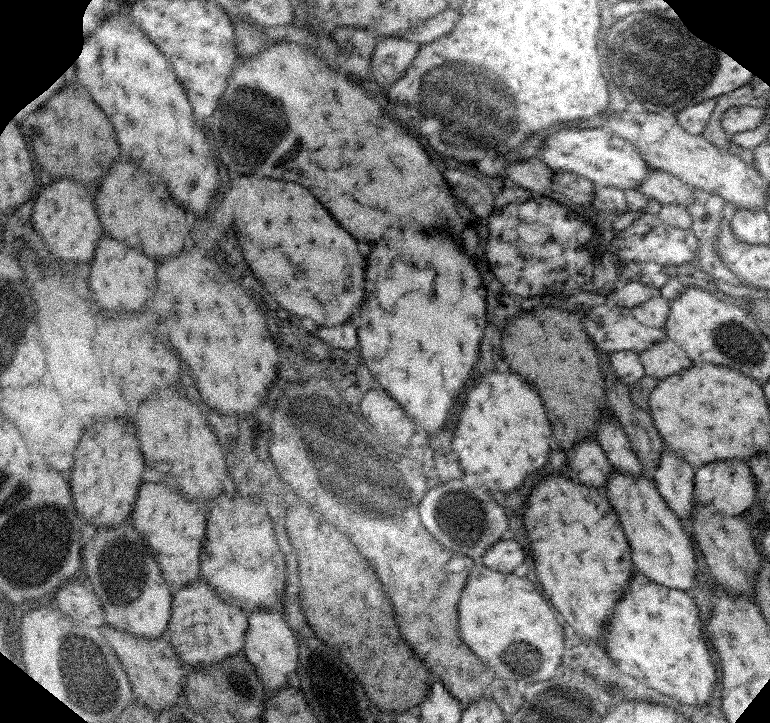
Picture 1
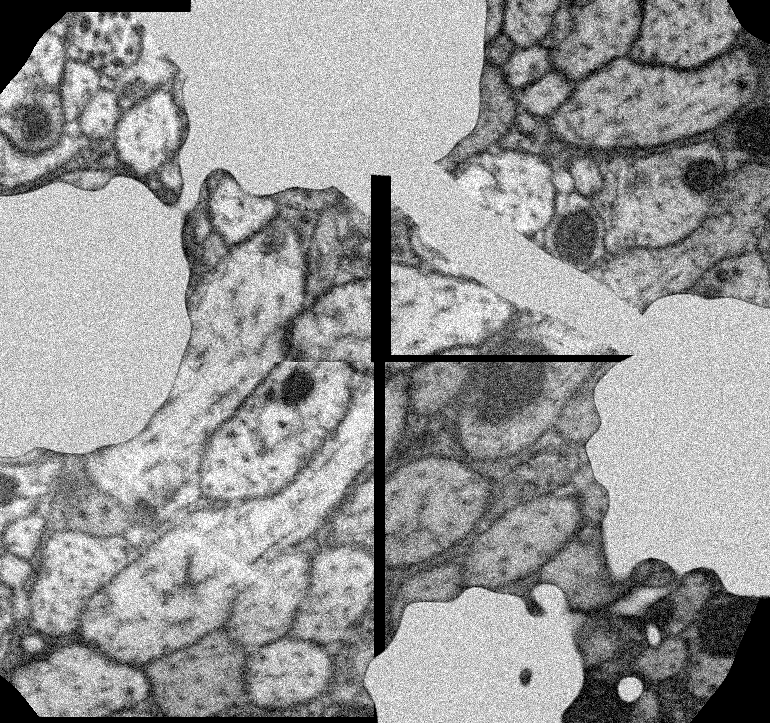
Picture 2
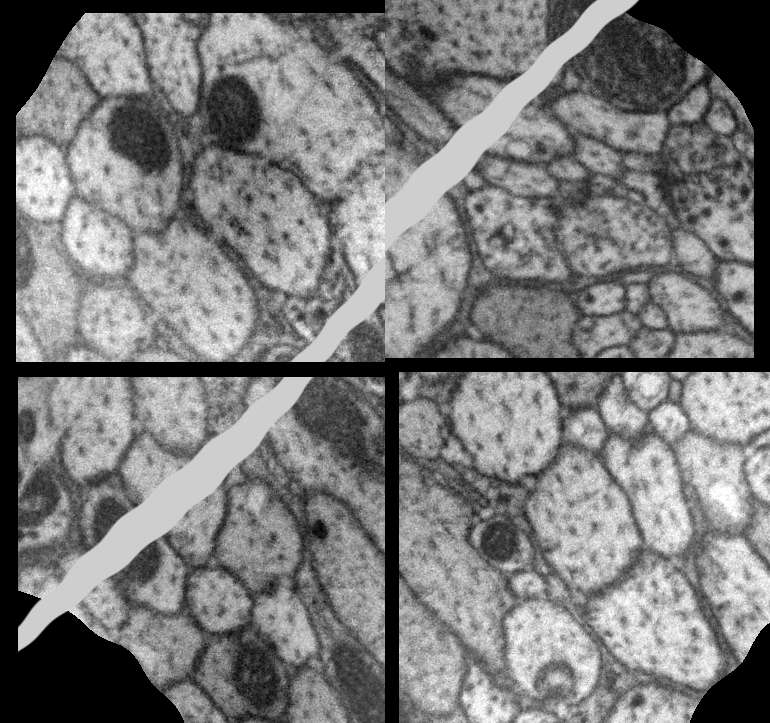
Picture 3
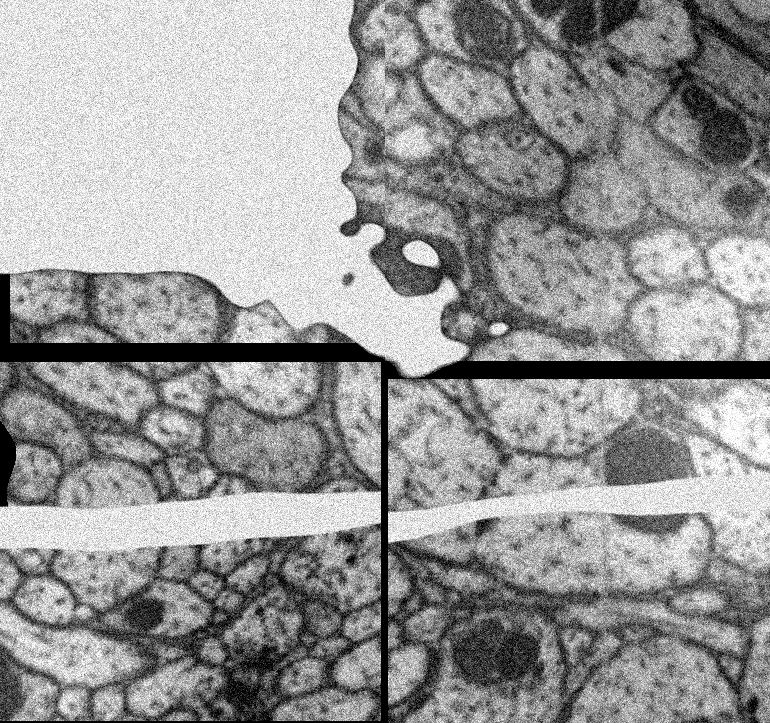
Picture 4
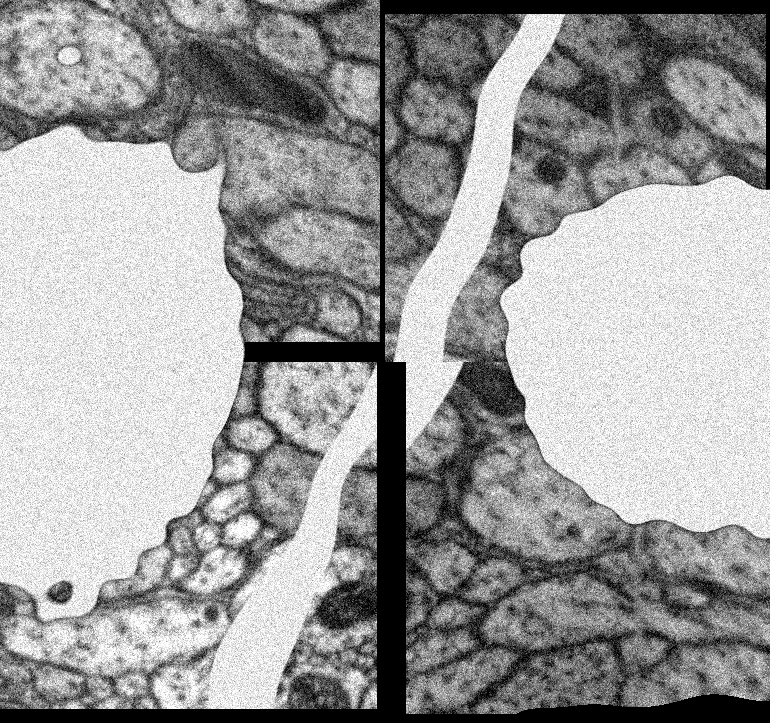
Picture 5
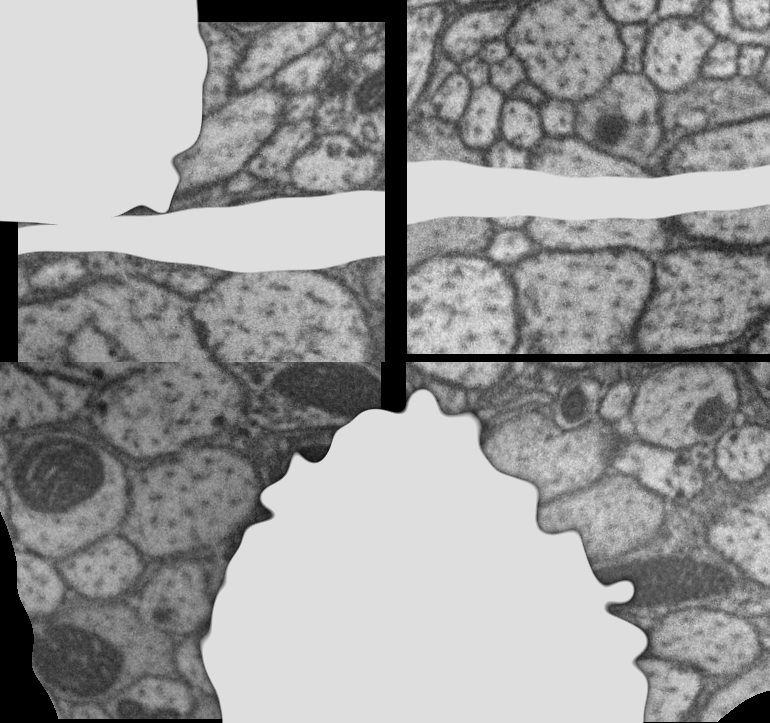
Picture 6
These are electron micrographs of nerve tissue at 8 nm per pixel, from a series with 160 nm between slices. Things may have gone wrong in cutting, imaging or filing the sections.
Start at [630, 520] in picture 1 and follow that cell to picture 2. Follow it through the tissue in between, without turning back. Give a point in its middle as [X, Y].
[606, 25]

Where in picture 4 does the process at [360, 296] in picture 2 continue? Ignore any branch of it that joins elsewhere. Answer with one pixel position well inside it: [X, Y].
[419, 456]

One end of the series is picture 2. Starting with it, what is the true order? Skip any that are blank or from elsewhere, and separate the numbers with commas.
2, 1, 4, 3, 6, 5

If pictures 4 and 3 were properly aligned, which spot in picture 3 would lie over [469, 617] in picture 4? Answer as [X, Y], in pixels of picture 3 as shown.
[424, 122]

